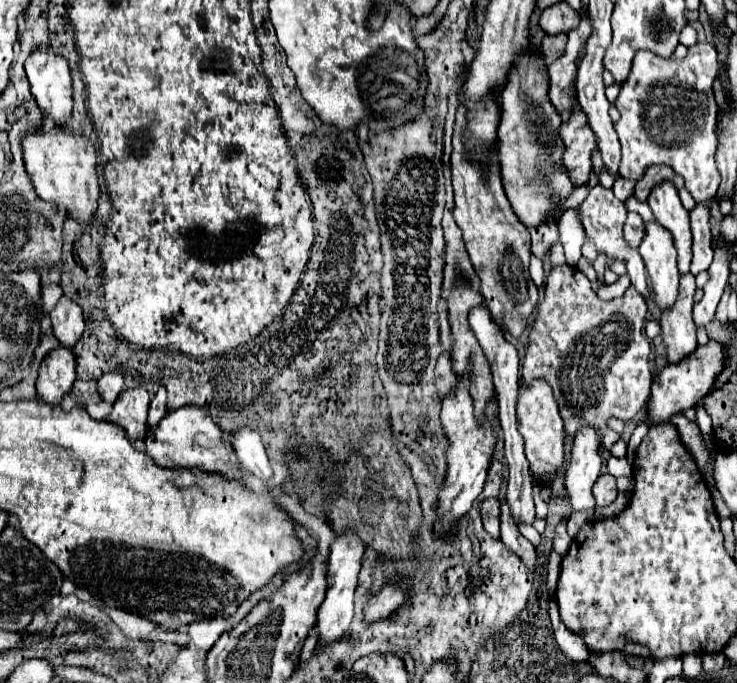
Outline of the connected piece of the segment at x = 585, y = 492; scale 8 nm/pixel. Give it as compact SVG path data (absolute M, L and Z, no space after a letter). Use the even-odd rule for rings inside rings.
M583 426L575 432L575 440L573 440L573 448L571 448L571 464L567 466L567 472L565 472L565 488L569 492L573 510L585 510L585 508L595 506L595 498L593 498L591 488L593 488L597 476L601 474L601 466L603 466L599 436L601 434L595 426Z

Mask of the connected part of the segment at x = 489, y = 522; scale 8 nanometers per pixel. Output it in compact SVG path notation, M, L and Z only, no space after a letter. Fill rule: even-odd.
M487 498L481 504L481 516L483 516L483 526L485 530L493 536L499 538L499 526L501 526L501 502L497 498Z

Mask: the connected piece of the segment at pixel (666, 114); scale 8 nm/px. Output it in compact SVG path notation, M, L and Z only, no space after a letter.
M697 42L683 60L663 60L647 50L633 58L631 74L615 100L621 120L615 124L623 158L619 174L639 180L647 166L669 164L685 178L685 188L695 202L713 198L719 188L719 170L715 166L717 116L719 106L713 96L713 80L719 70L717 50L709 42Z

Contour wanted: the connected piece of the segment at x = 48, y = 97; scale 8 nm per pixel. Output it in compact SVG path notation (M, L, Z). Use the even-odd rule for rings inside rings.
M47 50L35 52L27 58L25 72L31 84L31 94L37 100L43 116L51 118L55 126L69 126L73 98L67 60Z

